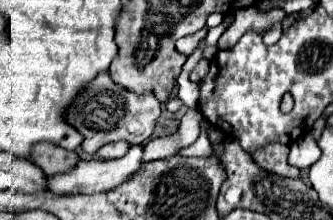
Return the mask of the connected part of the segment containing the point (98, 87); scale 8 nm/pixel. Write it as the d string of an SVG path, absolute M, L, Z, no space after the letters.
M109 72L97 74L67 106L65 122L83 134L81 148L87 154L95 154L101 146L117 140L125 140L127 144L143 144L155 128L155 122L161 114L159 100L153 94L135 94L117 86Z

